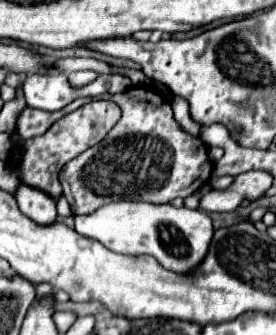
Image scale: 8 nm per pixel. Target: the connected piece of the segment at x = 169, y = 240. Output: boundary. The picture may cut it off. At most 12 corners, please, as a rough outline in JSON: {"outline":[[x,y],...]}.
{"outline":[[111,202],[75,230],[193,274],[213,224],[201,210]]}

